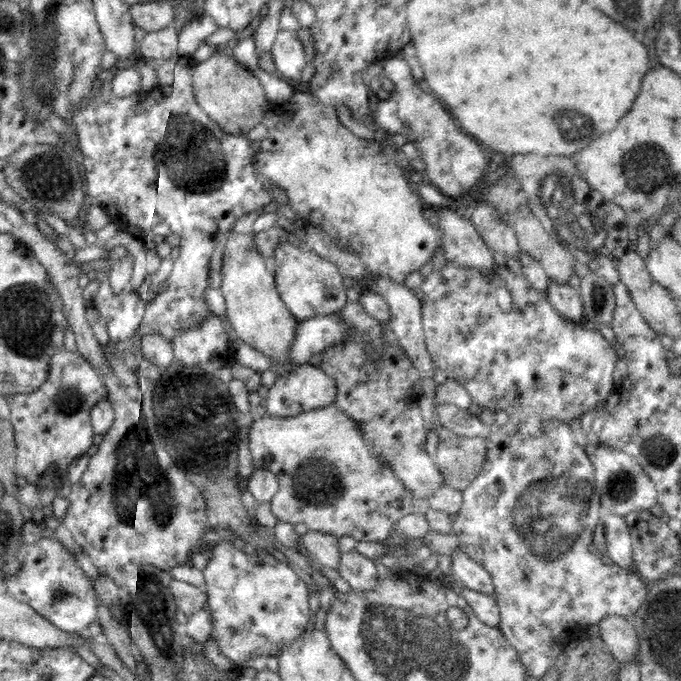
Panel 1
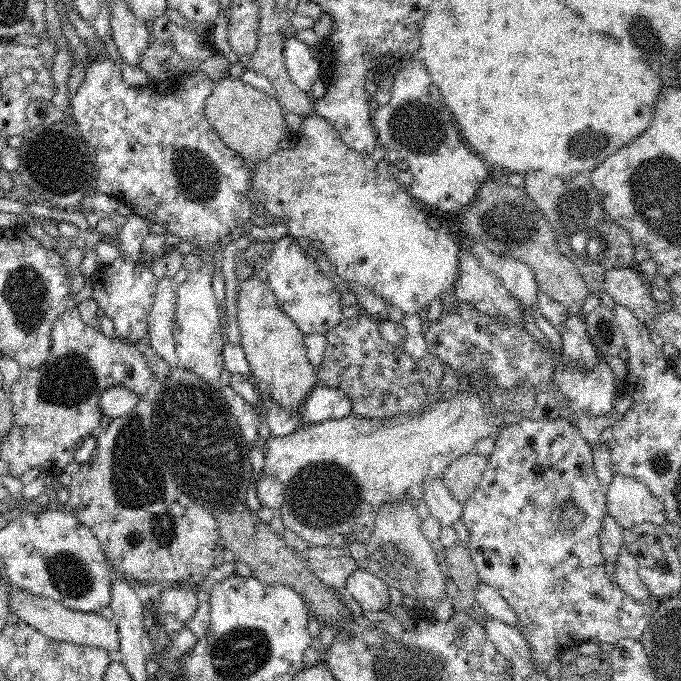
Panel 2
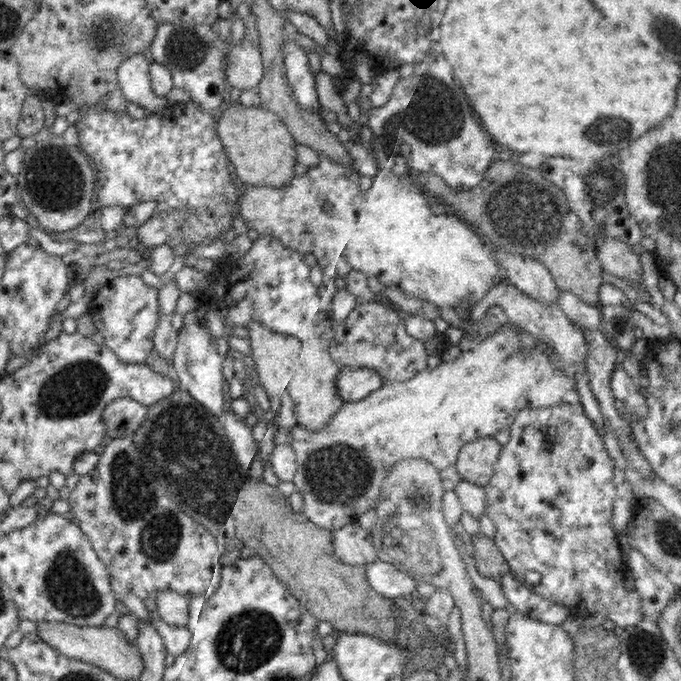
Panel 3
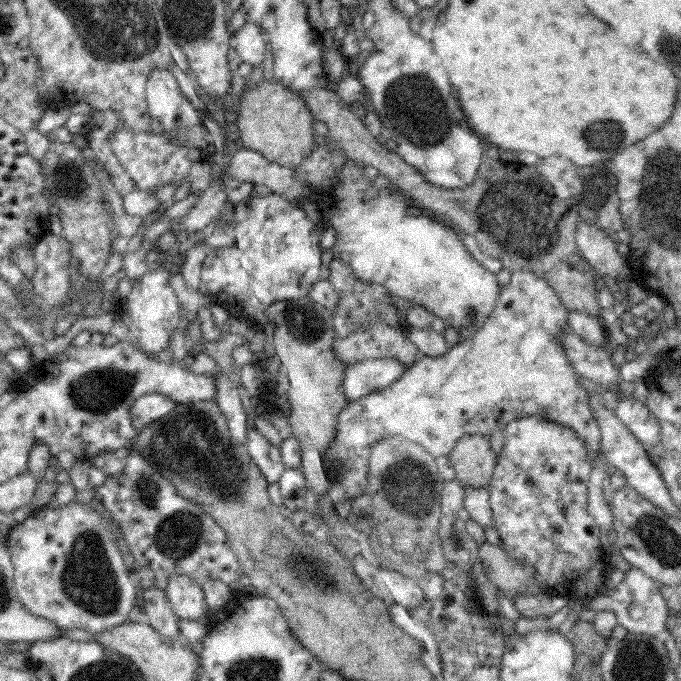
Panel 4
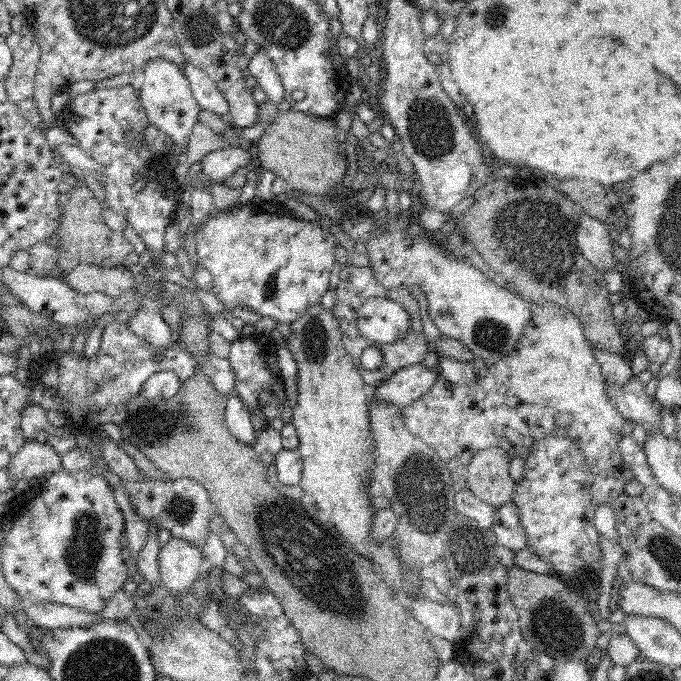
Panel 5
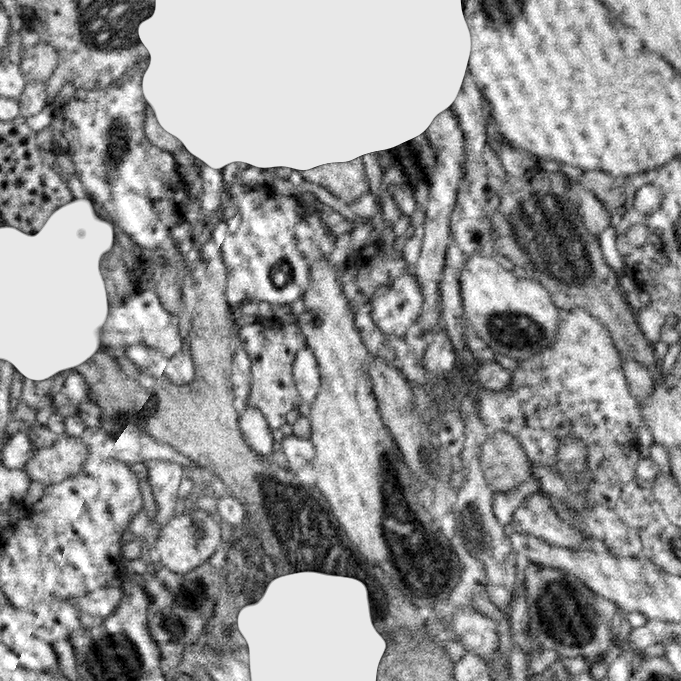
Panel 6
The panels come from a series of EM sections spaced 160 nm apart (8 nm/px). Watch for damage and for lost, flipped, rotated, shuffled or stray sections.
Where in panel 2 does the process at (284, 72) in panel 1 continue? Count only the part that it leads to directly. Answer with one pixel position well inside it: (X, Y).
(303, 68)

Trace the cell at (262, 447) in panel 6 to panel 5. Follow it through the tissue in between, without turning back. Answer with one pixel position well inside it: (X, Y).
(237, 418)

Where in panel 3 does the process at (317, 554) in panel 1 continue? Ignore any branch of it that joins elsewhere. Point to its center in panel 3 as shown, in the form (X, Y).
(353, 546)

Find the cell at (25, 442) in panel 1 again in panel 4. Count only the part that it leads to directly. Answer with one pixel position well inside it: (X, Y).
(80, 402)

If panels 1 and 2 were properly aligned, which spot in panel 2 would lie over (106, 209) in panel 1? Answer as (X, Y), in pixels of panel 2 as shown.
(107, 194)

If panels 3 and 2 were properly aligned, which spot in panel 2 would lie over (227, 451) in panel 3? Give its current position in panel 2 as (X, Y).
(233, 434)

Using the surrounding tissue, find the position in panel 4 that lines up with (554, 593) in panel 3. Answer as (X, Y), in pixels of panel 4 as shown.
(540, 593)

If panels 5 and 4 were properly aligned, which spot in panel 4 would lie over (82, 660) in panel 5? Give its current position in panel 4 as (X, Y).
(90, 677)

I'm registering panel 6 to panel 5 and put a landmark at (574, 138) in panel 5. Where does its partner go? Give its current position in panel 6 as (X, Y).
(579, 126)

